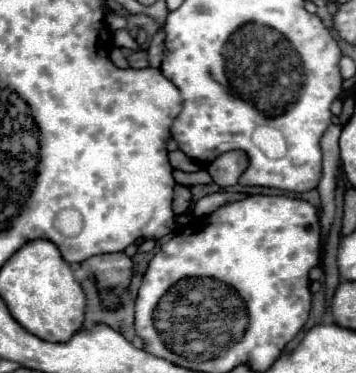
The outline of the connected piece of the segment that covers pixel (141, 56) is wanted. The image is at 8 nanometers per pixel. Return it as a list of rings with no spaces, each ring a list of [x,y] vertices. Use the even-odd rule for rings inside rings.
[[[139,49],[139,51],[131,53],[127,61],[129,61],[131,69],[145,69],[147,67],[147,53],[143,49]]]

